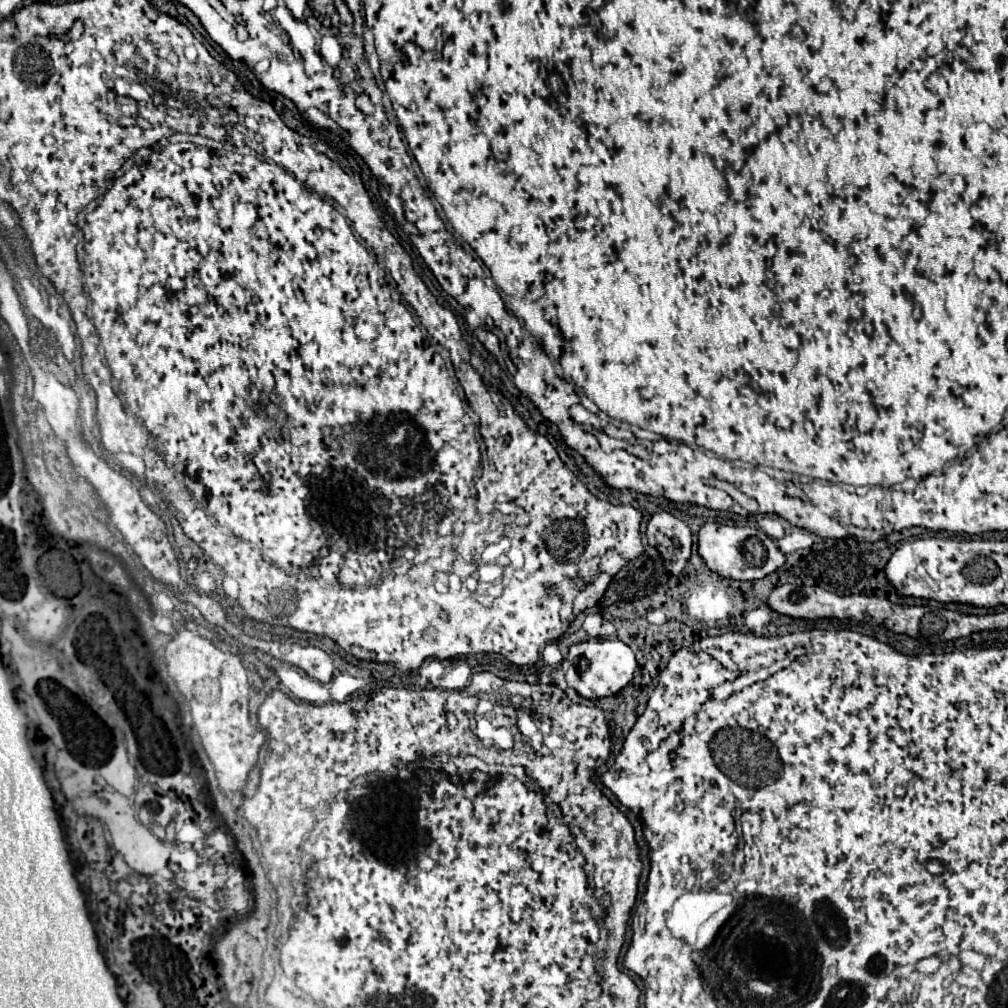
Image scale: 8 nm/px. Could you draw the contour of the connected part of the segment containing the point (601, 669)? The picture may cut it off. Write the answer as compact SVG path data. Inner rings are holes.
M586 640L570 646L568 652L570 668L566 670L566 682L584 698L606 698L618 694L630 684L636 672L636 658L630 646L620 640Z

